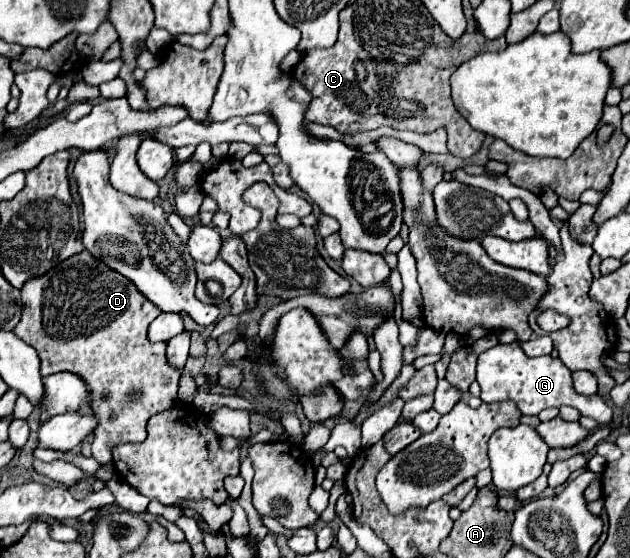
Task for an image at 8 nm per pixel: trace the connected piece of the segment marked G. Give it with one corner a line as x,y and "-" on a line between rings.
498,343
488,351
478,355
478,377
476,381
482,387
480,399
484,403
494,401
514,401
524,415
538,415
546,407
570,405
582,415
596,419
598,423
612,423
612,409
600,395
584,397
572,389
572,371
562,365
560,359
550,355
528,357
520,343

